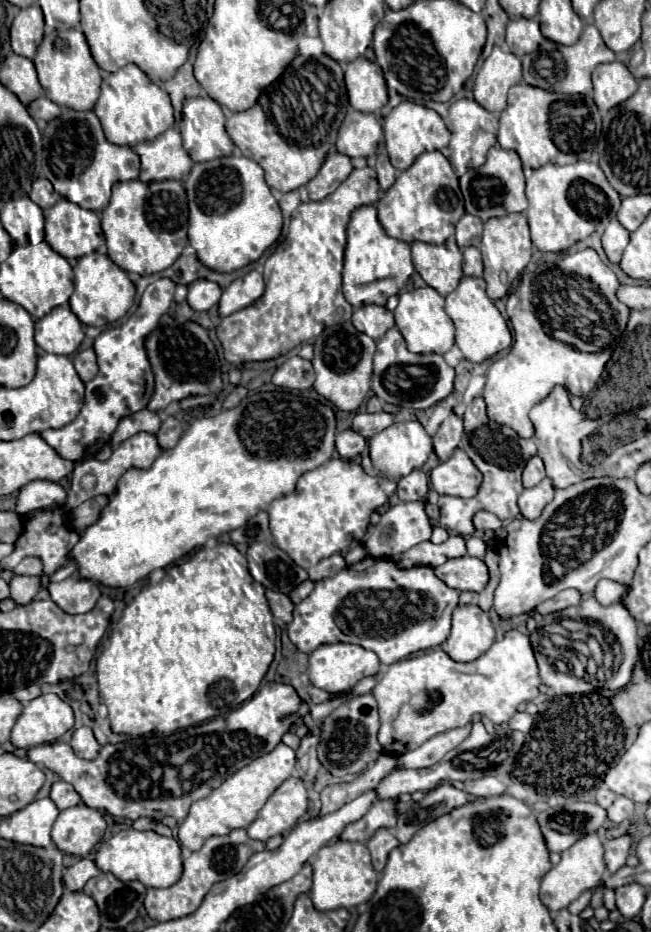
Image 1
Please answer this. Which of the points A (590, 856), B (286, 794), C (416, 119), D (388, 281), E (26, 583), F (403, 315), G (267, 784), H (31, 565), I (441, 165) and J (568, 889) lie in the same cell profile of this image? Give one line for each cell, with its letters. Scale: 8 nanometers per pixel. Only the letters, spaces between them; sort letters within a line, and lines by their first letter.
A J
B
C
D
E
F
G
H
I

